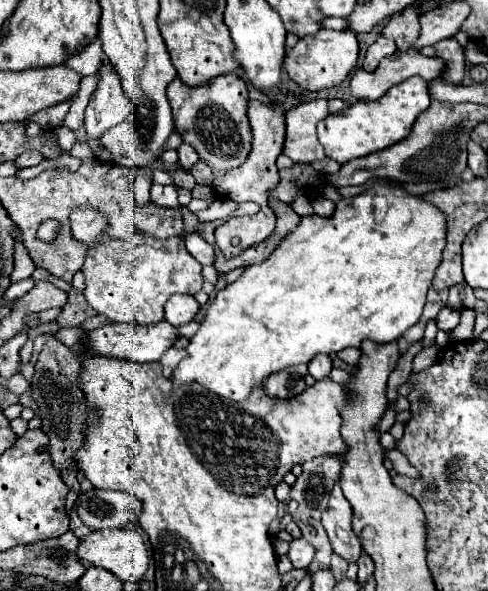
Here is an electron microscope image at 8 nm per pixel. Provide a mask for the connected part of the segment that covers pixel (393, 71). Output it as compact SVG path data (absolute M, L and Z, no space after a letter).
M395 51L387 61L381 61L373 73L357 69L351 77L349 89L355 99L379 99L399 81L405 81L413 75L419 75L427 81L437 79L445 69L445 63L439 57L425 57L415 51Z

